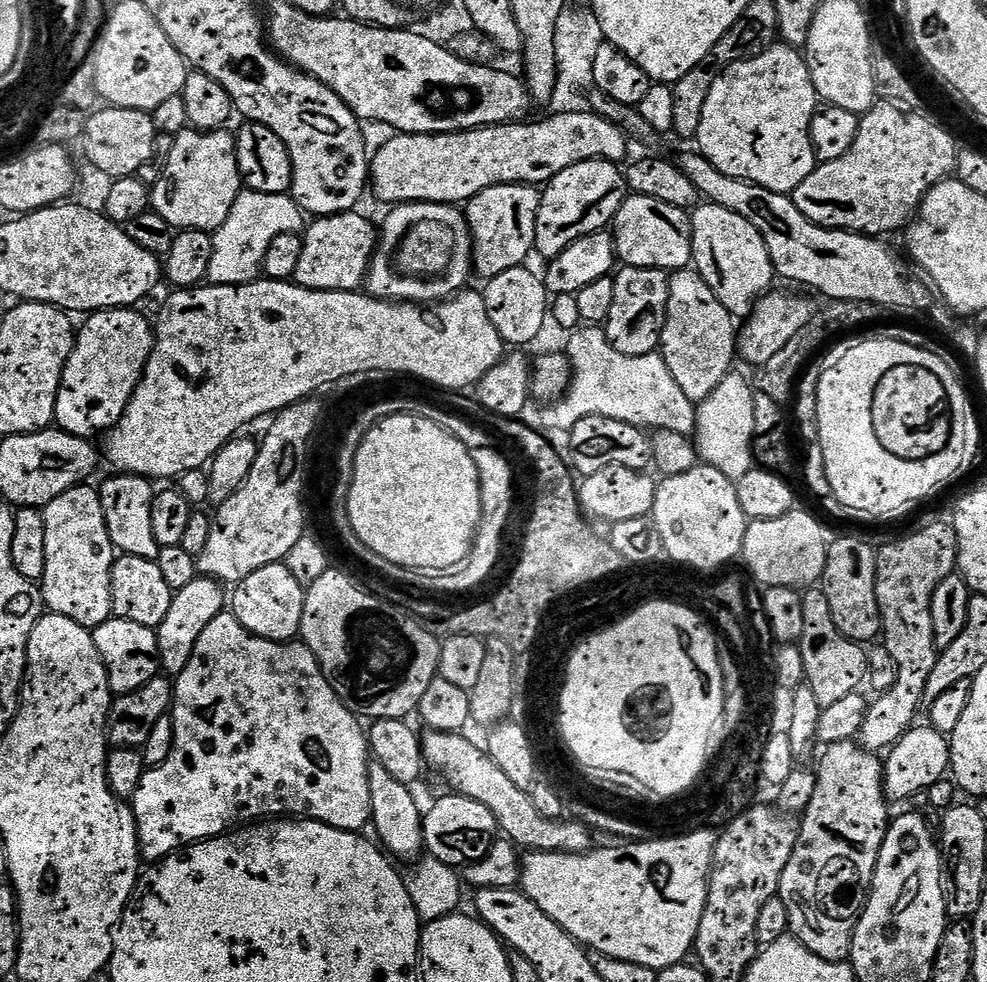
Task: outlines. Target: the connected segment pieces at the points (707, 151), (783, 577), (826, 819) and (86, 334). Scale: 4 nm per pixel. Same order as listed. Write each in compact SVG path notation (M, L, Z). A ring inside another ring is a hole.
M777 42L754 58L732 64L717 76L714 86L710 86L706 106L702 106L702 126L698 126L695 143L722 174L766 186L766 190L791 194L810 178L818 163L810 142L810 118L814 118L817 107L816 87L807 60L797 49Z
M793 510L782 518L751 521L746 530L742 561L764 588L807 590L824 578L830 535L808 512Z
M846 740L827 745L819 753L814 771L814 798L810 798L808 807L802 813L798 840L794 852L790 854L790 862L786 862L786 870L782 870L778 894L782 902L786 902L786 914L790 914L788 927L791 935L818 954L818 958L842 963L852 955L852 936L864 912L868 893L872 891L878 854L884 835L888 833L890 815L889 801L884 791L884 765L877 753L869 752L856 740Z
M132 308L93 312L75 333L76 345L64 367L56 399L55 427L85 438L107 434L122 418L152 353L154 328Z

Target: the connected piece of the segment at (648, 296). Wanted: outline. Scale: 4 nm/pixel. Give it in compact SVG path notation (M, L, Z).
M624 266L615 273L614 302L610 305L606 321L608 340L614 350L628 356L640 356L650 355L659 349L662 326L666 326L668 278L669 273L662 268Z

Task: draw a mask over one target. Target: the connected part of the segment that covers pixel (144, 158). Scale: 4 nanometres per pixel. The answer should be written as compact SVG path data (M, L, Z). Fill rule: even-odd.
M101 107L93 111L84 121L84 132L78 144L84 147L84 160L104 170L113 178L135 176L138 166L154 159L157 130L152 121L152 113L129 108Z

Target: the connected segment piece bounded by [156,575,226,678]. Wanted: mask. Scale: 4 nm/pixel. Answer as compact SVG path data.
M197 575L194 582L182 586L182 590L174 593L170 602L170 611L166 613L166 618L162 618L159 628L156 629L160 666L169 677L175 678L182 670L186 670L186 662L190 662L190 654L194 654L194 646L198 646L198 638L202 638L202 630L206 630L206 626L210 626L210 622L214 622L214 618L218 618L218 614L225 611L225 608L225 585L219 580L211 580L208 576Z

